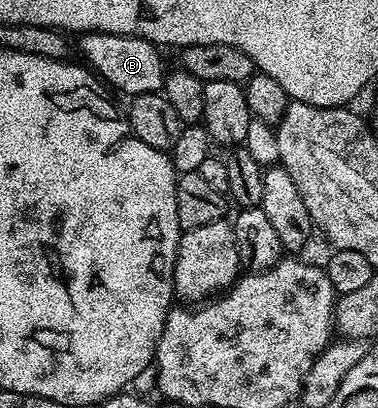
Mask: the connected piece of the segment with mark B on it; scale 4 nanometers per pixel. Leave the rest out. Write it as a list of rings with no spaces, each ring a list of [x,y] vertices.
[[[87,32],[80,37],[80,40],[82,56],[80,59],[108,87],[110,84],[111,87],[126,92],[126,97],[129,98],[161,92],[164,89],[167,66],[161,61],[162,49],[158,45],[141,36],[124,36],[106,32]]]

